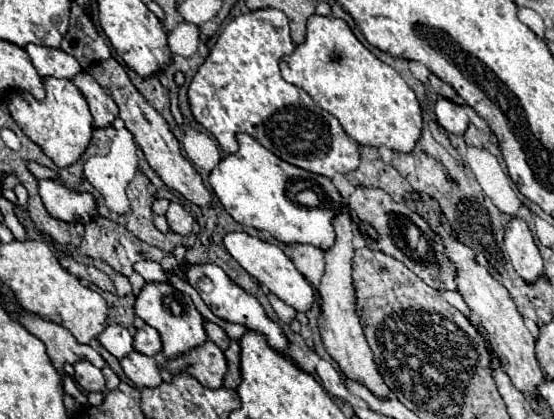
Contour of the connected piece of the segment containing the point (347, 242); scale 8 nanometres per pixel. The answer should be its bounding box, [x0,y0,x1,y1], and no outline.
[317,212,391,398]

